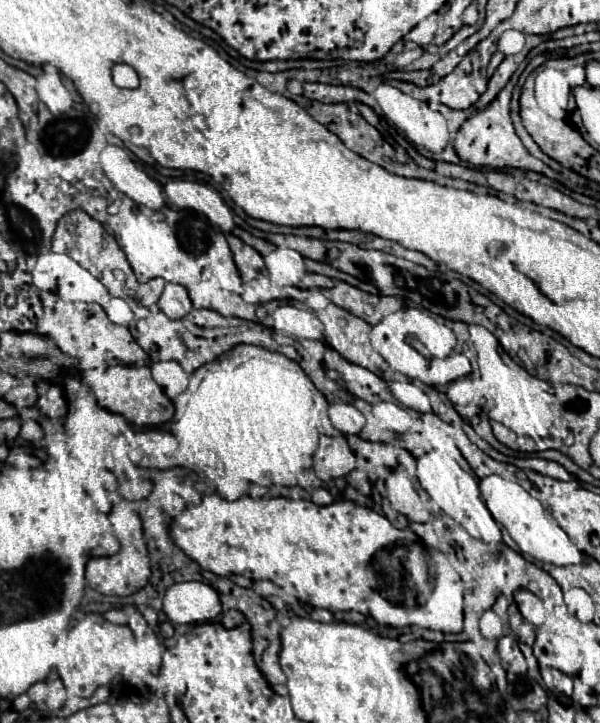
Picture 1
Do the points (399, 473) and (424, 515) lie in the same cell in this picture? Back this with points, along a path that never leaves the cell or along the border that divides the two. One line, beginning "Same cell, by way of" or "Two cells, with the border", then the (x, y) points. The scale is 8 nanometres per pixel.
Same cell, by way of (407, 498)

